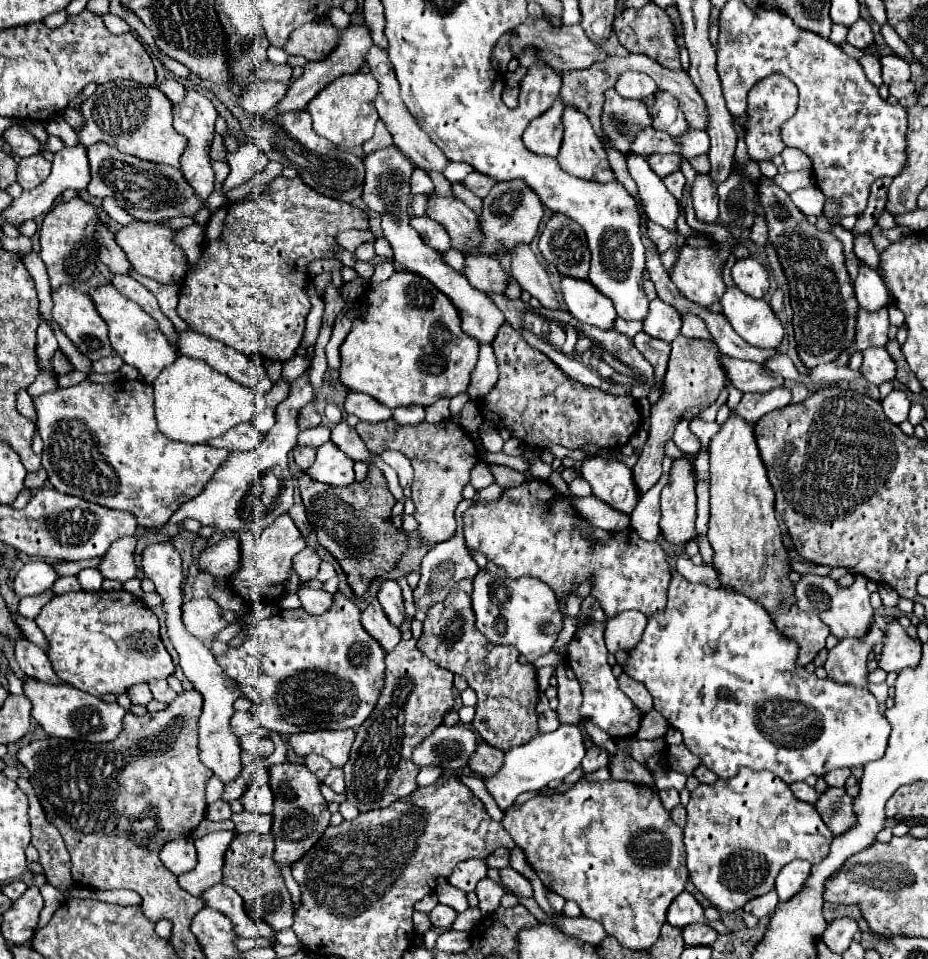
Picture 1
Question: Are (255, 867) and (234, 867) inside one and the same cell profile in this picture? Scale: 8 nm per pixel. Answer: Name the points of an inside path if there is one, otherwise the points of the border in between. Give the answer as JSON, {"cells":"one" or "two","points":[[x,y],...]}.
{"cells":"one","points":[[245,872]]}

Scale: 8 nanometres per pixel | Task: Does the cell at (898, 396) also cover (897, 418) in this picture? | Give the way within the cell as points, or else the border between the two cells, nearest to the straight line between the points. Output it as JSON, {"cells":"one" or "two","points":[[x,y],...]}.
{"cells":"one","points":[[899,407]]}

